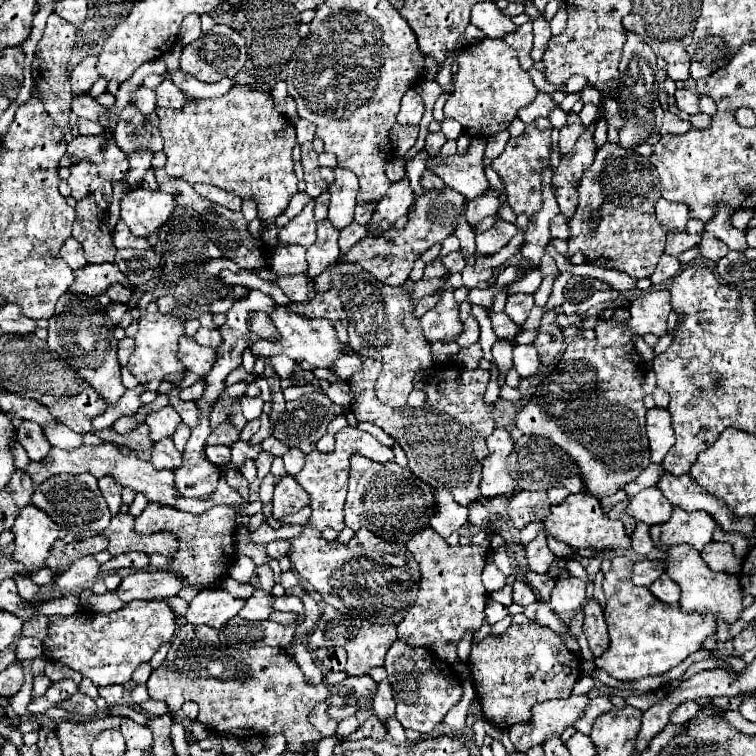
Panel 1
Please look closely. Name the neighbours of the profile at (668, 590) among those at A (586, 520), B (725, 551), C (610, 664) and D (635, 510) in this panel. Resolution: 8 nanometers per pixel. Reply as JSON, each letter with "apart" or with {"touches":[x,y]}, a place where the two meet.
{"A":"apart","B":"apart","C":{"touches":[660,600]},"D":"apart"}

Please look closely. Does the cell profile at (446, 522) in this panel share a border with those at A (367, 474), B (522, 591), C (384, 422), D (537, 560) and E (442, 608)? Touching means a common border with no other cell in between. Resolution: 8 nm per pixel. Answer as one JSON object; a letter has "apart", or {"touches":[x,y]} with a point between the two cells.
{"A":{"touches":[435,507]},"B":"apart","C":{"touches":[452,496]},"D":"apart","E":{"touches":[437,532]}}

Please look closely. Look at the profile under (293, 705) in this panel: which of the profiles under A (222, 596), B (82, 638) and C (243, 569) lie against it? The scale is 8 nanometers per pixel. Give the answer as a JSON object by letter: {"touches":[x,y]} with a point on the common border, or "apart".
{"A":{"touches":[203,624]},"B":{"touches":[173,633]},"C":"apart"}

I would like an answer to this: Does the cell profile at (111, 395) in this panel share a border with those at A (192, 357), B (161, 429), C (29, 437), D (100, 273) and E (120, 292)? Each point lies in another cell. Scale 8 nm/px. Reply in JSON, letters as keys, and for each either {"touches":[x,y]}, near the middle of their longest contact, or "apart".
{"A":"apart","B":"apart","C":"apart","D":{"touches":[83,293]},"E":{"touches":[100,304]}}

